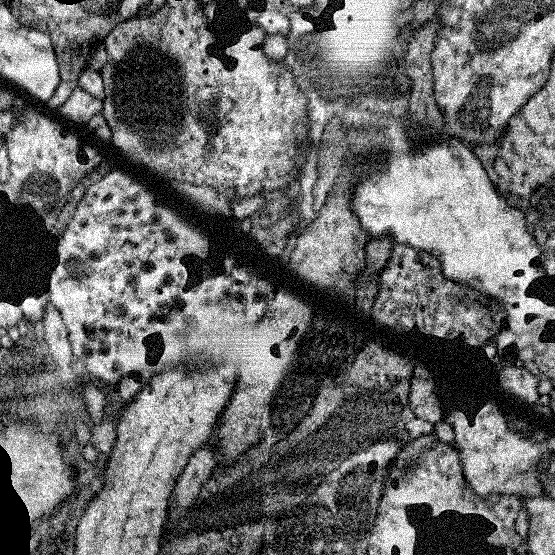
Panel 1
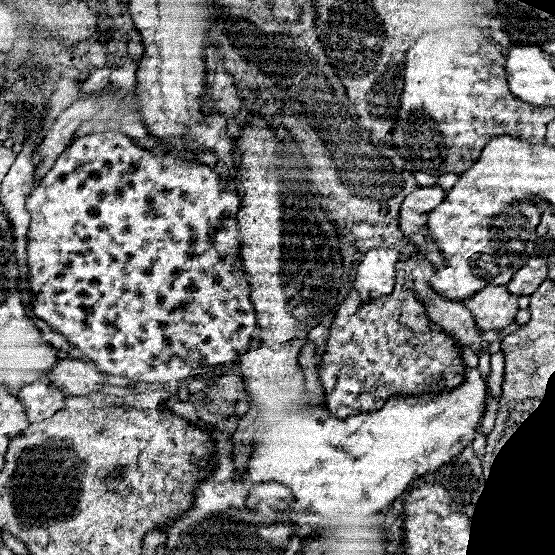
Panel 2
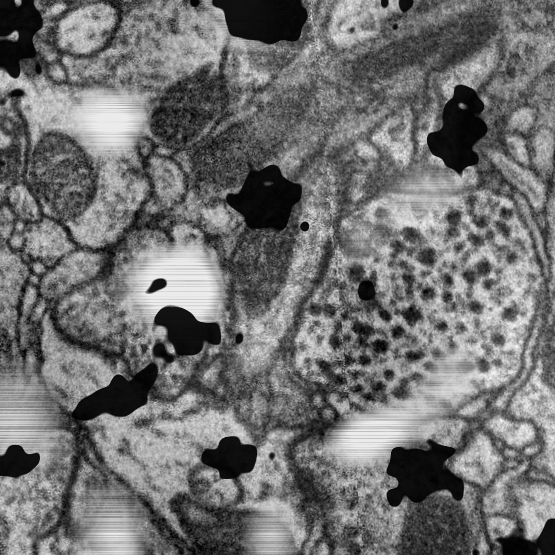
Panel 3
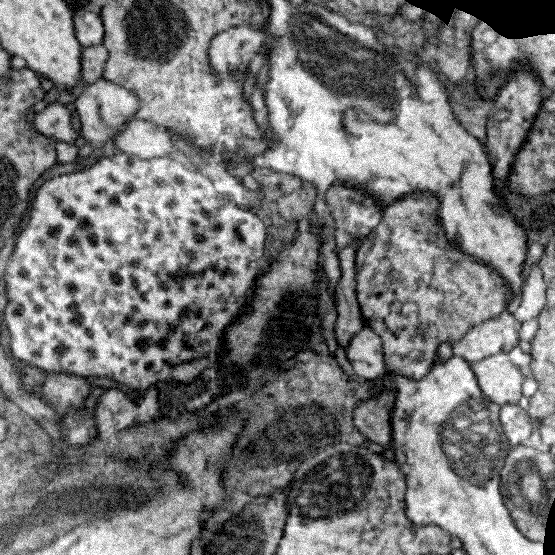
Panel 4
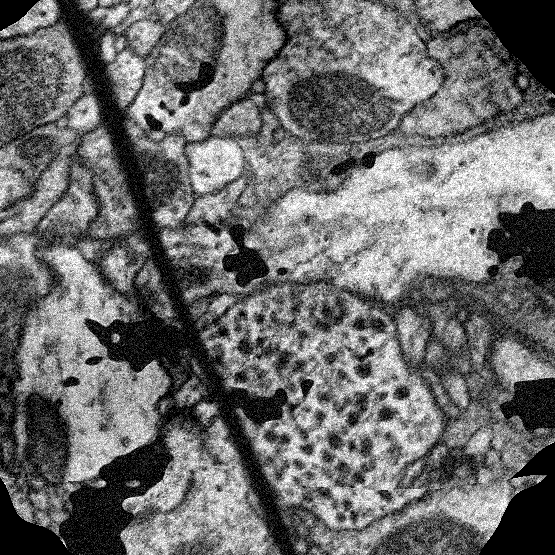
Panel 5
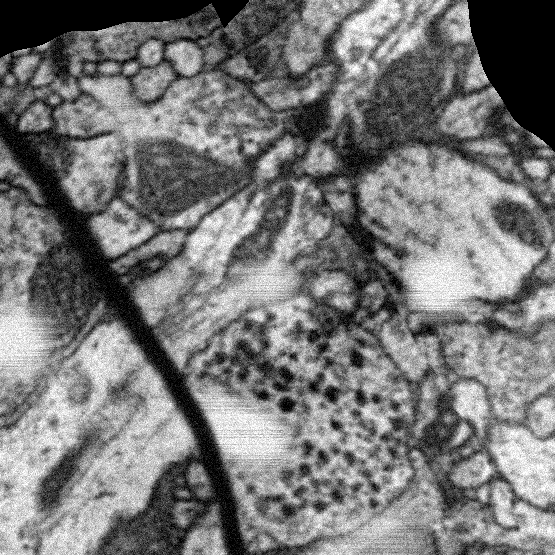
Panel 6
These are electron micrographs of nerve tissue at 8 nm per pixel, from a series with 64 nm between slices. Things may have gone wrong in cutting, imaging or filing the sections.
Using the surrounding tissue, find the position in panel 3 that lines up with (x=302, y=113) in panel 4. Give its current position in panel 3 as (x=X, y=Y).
(x=276, y=488)

